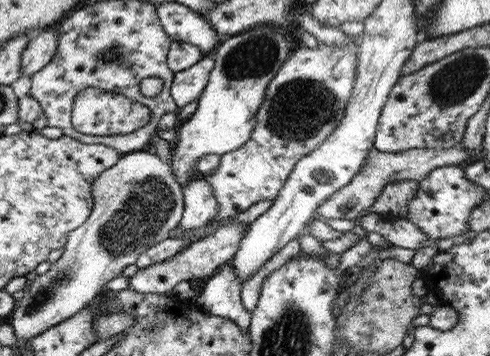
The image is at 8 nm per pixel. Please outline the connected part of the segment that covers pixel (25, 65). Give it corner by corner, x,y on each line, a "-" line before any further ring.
39,30
33,33
22,50
20,70
21,74
32,76
36,71
45,67
56,53
58,31

